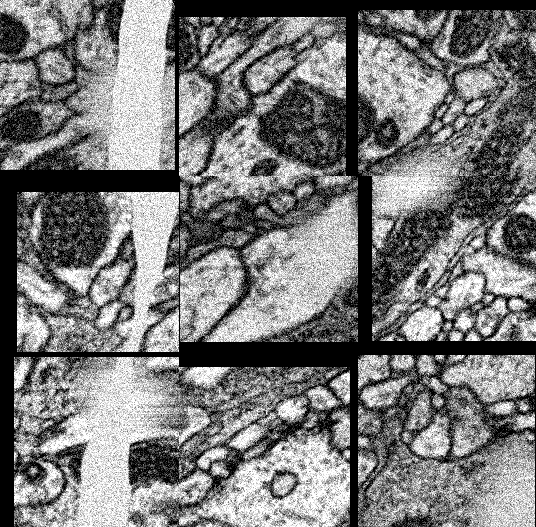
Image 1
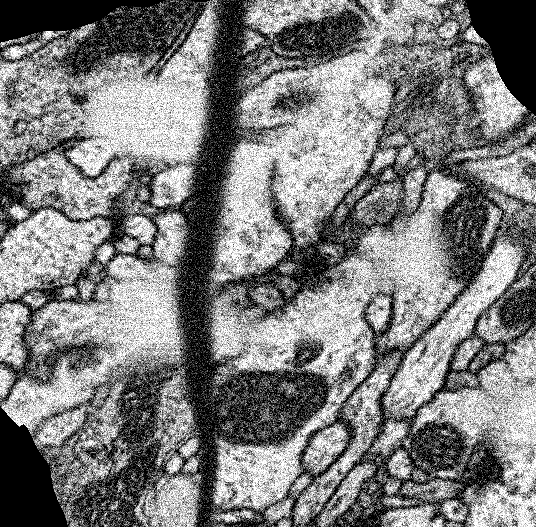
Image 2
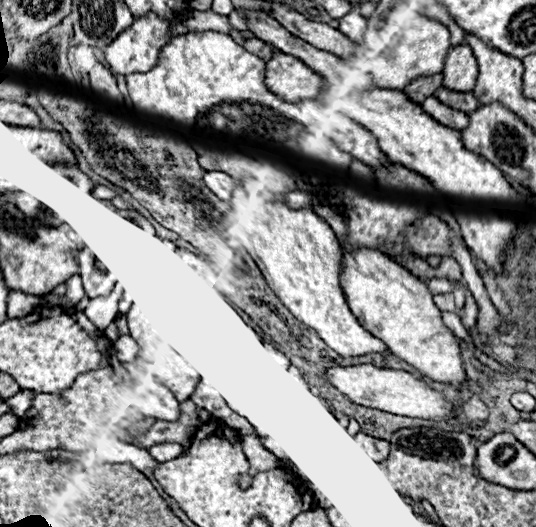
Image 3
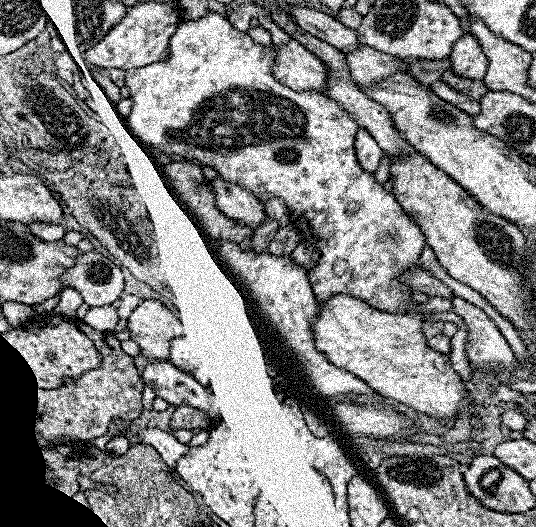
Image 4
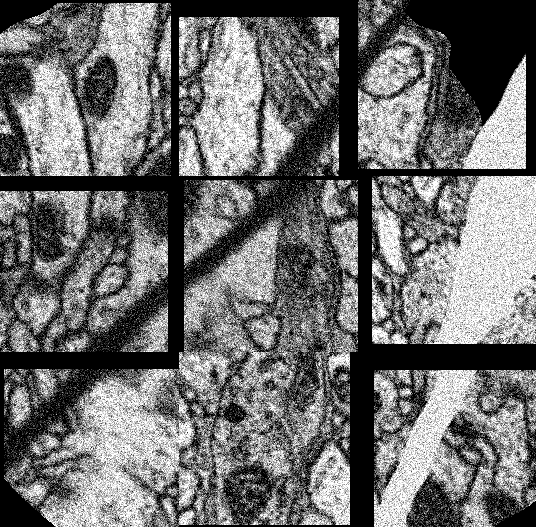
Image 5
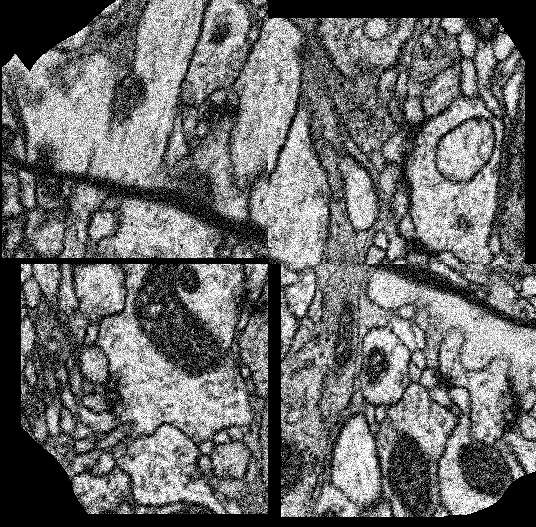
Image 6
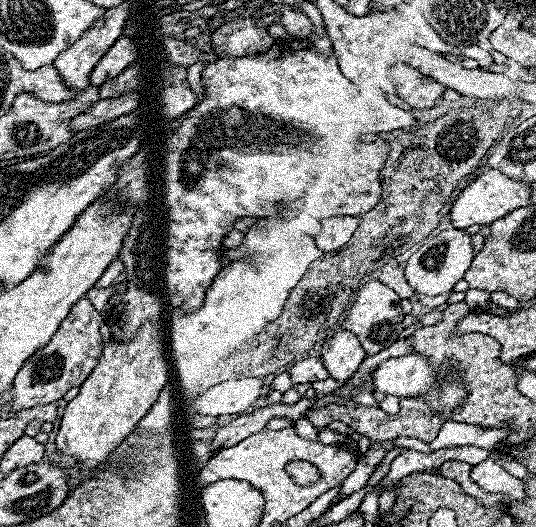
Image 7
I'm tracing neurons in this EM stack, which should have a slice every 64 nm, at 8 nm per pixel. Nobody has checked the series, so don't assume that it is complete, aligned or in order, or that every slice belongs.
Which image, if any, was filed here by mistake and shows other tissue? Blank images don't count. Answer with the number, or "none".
none

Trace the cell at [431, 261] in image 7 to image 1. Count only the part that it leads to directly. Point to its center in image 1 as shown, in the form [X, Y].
[469, 288]

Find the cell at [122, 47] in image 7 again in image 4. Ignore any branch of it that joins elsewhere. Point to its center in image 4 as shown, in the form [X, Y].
[467, 60]

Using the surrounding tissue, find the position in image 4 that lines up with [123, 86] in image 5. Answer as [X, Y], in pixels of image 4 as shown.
[487, 267]

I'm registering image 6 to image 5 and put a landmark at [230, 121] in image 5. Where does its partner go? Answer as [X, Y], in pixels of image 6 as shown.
[265, 127]

